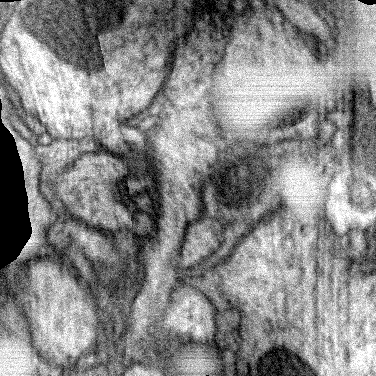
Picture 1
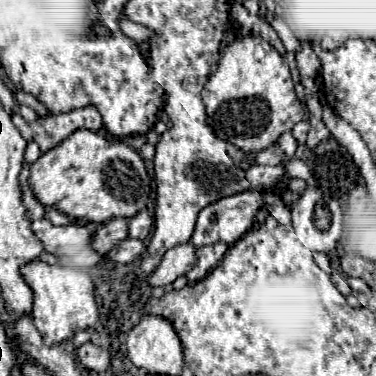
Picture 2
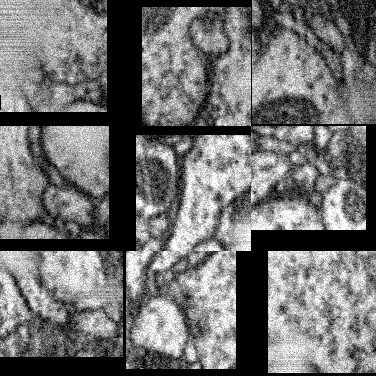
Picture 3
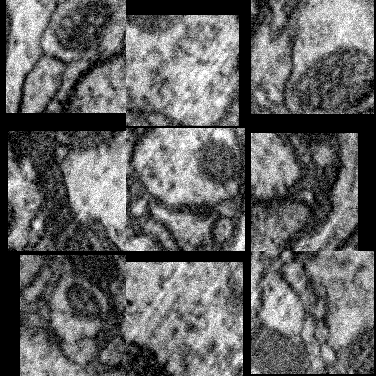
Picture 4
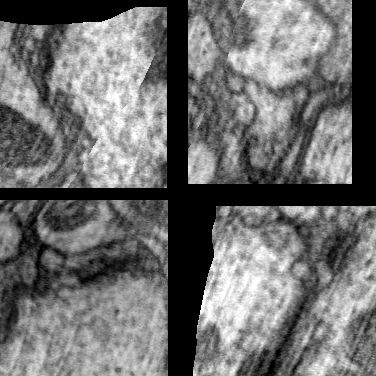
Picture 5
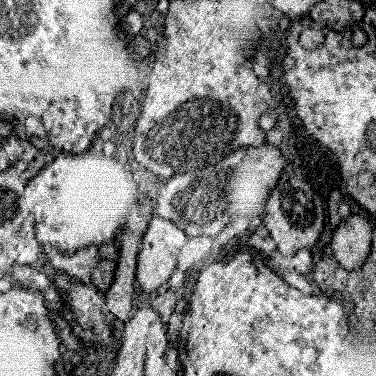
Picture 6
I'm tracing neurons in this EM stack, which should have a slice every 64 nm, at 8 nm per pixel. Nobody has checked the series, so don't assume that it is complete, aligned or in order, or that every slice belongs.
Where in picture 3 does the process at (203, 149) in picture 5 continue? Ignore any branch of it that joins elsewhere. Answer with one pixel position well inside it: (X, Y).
(160, 327)

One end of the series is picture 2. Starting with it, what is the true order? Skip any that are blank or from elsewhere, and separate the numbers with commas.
2, 3, 1, 4, 6, 5

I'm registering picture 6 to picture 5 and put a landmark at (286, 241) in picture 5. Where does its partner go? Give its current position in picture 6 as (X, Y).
(301, 39)

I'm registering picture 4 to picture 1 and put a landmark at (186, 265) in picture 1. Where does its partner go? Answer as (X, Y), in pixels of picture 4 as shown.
(267, 255)

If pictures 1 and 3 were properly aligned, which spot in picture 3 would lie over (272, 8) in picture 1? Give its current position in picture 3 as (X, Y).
(298, 21)

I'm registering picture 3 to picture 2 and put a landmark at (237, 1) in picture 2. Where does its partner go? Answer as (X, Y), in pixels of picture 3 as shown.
(283, 4)

